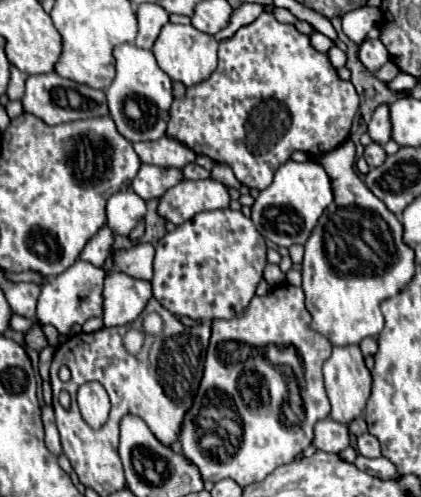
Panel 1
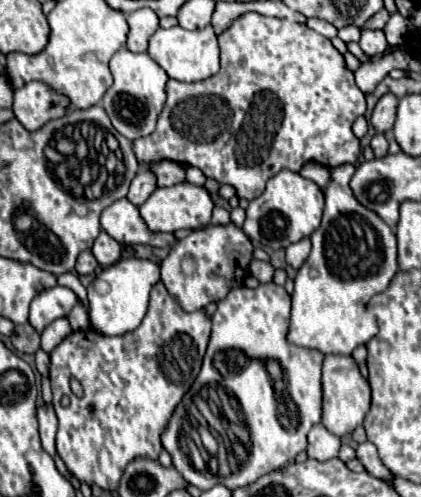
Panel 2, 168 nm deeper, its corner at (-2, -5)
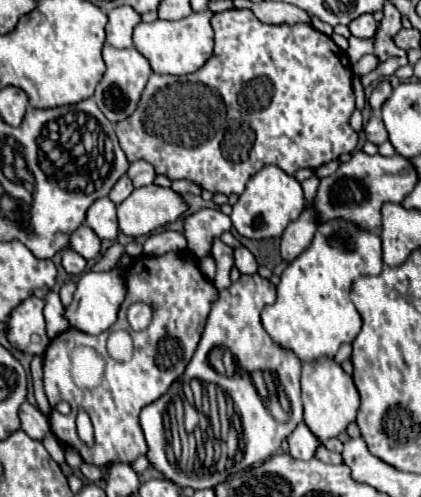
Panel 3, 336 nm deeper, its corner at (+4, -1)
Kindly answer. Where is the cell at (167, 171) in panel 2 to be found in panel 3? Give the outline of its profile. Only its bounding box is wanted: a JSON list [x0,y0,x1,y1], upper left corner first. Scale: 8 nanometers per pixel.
[126,161,156,187]

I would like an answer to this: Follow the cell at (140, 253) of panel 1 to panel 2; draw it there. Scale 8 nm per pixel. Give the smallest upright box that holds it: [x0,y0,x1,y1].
[92,231,122,267]

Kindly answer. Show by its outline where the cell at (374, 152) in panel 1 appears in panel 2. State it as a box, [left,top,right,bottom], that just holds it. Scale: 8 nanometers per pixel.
[370,133,388,159]

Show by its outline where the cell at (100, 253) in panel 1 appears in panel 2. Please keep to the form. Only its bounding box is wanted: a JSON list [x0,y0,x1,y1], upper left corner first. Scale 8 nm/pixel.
[76,251,98,275]

